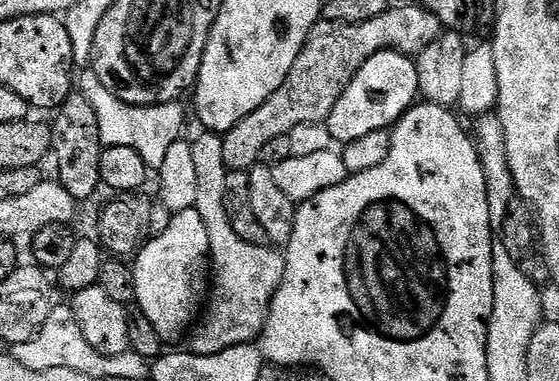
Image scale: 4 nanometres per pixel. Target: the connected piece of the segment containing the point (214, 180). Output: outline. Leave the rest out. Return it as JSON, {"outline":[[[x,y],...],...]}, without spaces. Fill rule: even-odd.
{"outline":[[[204,133],[201,136],[200,140],[192,143],[194,169],[198,172],[198,201],[194,211],[195,214],[200,214],[197,215],[199,222],[206,225],[206,237],[209,238],[210,294],[207,296],[206,306],[198,322],[191,328],[187,336],[189,339],[186,347],[194,355],[213,355],[243,343],[251,343],[260,336],[260,330],[264,328],[264,322],[268,319],[272,299],[276,296],[276,290],[280,288],[280,282],[284,276],[284,255],[271,246],[250,245],[250,241],[242,241],[242,237],[238,237],[238,233],[230,229],[230,221],[224,212],[226,177],[230,170],[224,163],[224,141],[216,133]]]}

